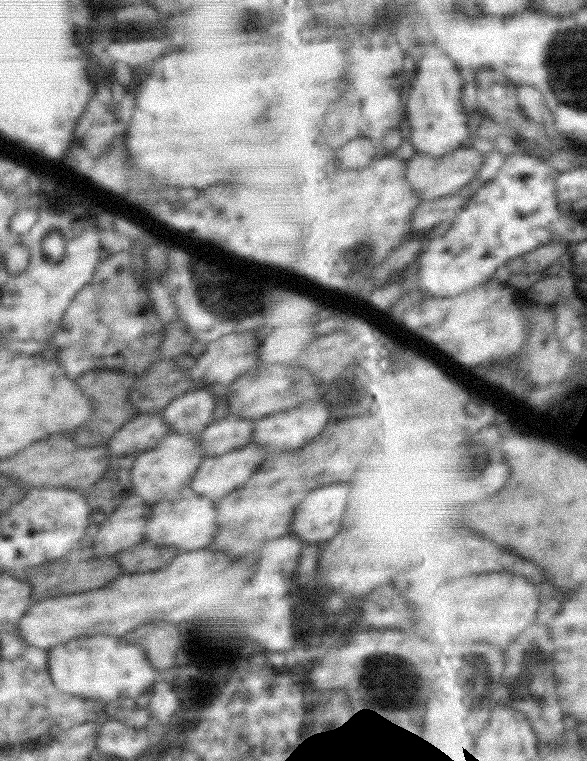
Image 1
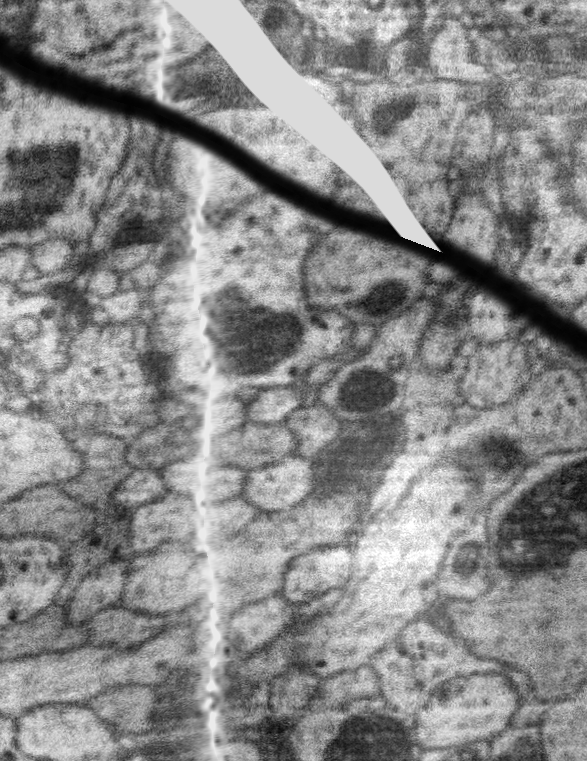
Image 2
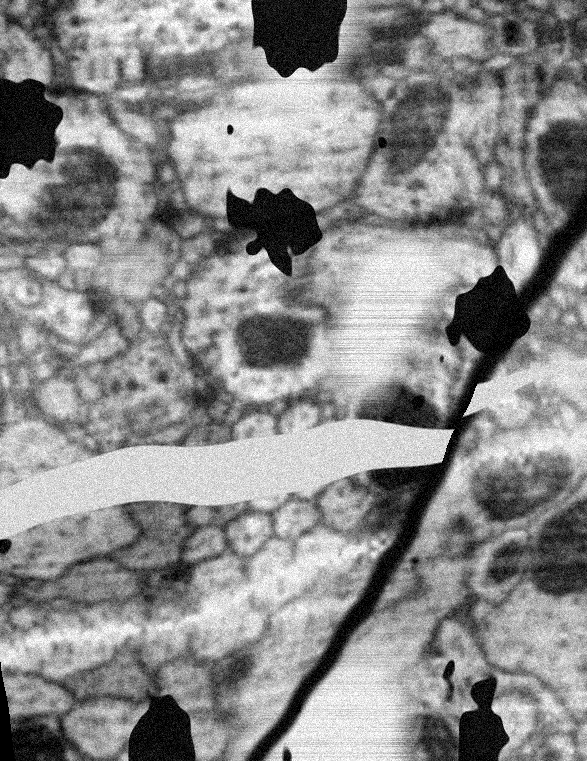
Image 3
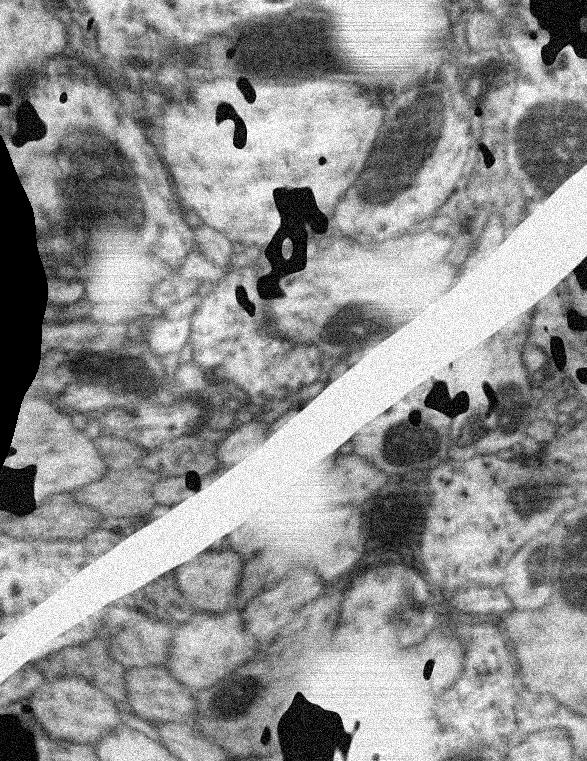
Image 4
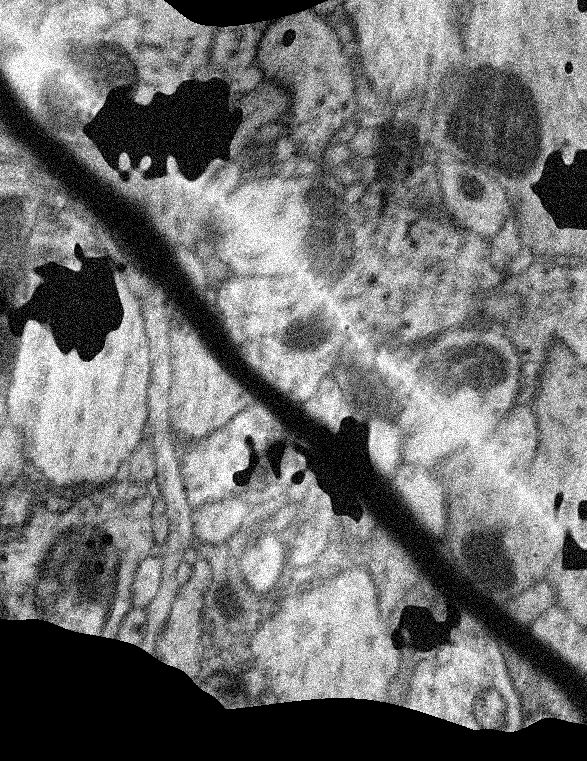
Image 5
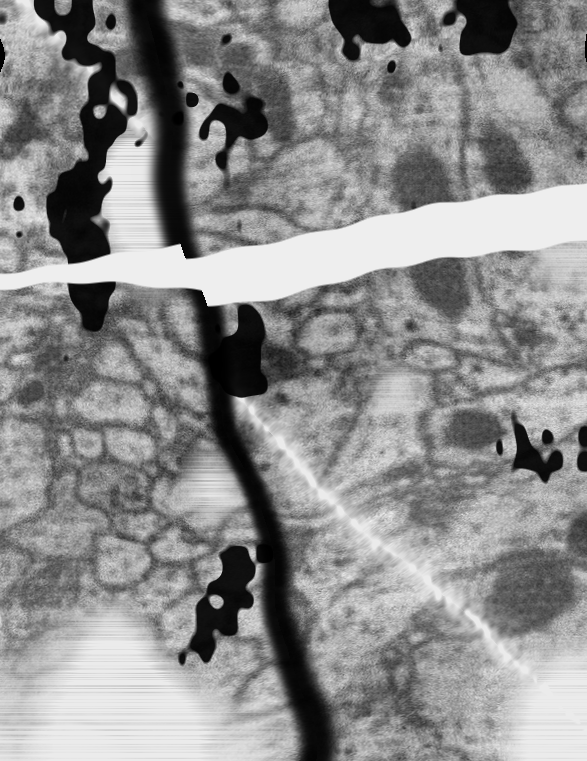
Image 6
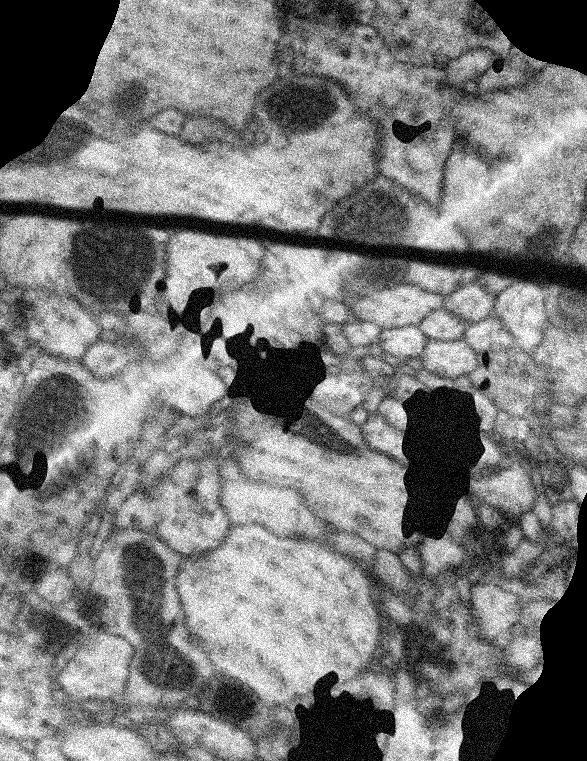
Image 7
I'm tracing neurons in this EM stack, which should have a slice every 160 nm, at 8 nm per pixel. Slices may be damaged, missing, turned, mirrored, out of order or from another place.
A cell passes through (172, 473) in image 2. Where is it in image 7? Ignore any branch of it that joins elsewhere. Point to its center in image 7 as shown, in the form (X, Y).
(469, 301)

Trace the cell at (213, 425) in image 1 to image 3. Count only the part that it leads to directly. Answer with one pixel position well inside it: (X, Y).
(278, 557)

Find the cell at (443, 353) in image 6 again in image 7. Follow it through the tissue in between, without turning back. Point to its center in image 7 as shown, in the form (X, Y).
(105, 357)

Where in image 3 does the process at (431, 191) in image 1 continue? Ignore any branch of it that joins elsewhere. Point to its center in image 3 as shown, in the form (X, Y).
(469, 261)

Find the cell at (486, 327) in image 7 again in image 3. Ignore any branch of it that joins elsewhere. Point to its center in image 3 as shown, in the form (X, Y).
(206, 543)

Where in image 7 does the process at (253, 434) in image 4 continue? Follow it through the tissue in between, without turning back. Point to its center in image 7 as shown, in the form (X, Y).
(449, 359)

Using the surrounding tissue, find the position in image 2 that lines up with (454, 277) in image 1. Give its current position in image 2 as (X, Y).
(496, 323)

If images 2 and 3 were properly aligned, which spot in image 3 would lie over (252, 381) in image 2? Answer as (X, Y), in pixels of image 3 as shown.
(294, 383)

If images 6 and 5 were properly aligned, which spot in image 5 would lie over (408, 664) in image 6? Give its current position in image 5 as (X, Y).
(553, 262)

